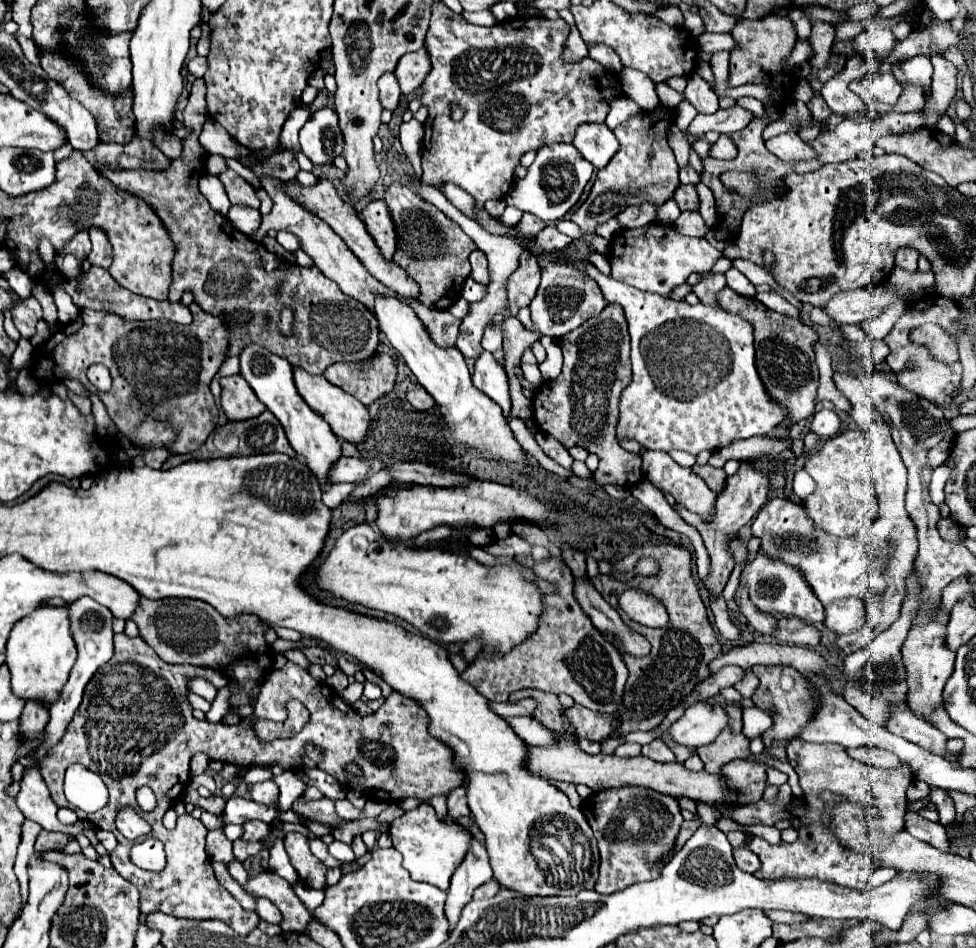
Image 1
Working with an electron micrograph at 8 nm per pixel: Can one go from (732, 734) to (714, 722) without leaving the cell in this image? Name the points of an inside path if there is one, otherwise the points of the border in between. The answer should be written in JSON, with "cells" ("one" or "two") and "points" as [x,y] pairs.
{"cells":"two","points":[[695,749],[714,742],[721,734],[721,731],[728,726],[729,716],[725,711],[727,705]]}

